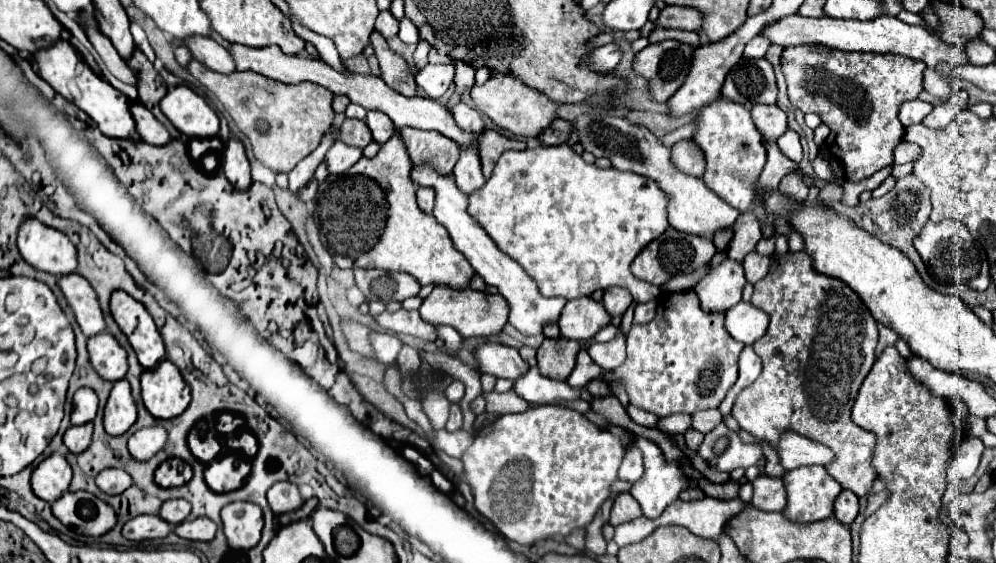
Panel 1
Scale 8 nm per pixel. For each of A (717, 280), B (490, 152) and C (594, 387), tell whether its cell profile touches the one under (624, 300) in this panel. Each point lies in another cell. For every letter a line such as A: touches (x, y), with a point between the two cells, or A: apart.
A: apart
B: apart
C: apart

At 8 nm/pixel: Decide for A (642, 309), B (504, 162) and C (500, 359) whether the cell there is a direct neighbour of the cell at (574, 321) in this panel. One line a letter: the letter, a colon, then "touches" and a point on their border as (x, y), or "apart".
A: apart
B: touches (579, 296)
C: apart

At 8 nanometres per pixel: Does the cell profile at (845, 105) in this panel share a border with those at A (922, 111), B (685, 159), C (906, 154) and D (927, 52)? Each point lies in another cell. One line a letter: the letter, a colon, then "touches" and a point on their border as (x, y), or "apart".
A: touches (900, 109)
B: apart
C: touches (894, 149)
D: touches (858, 51)

